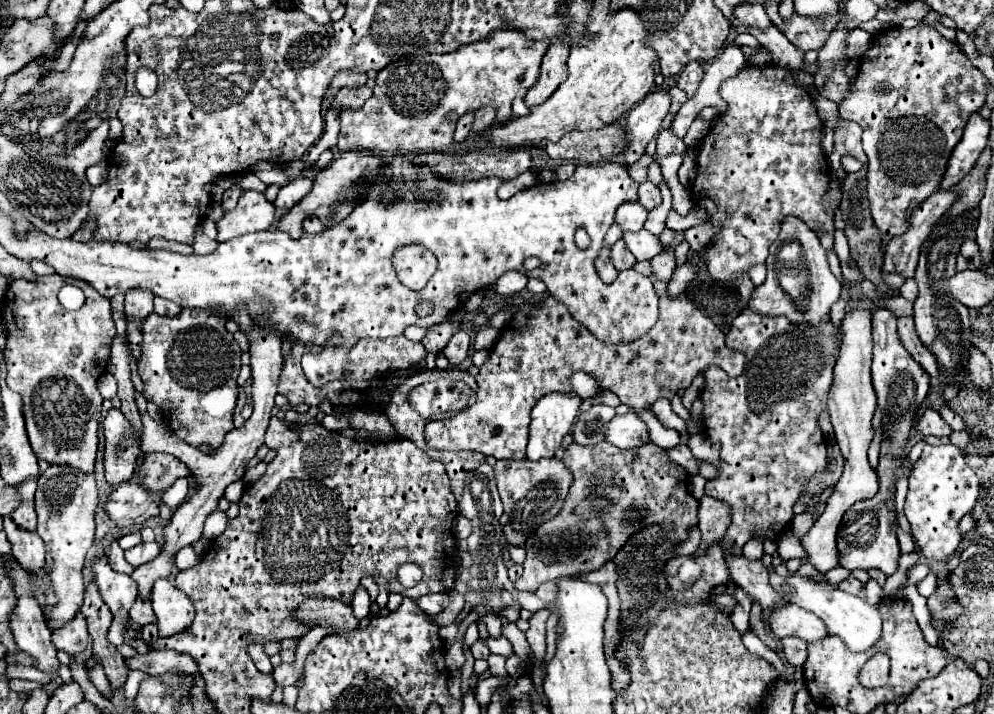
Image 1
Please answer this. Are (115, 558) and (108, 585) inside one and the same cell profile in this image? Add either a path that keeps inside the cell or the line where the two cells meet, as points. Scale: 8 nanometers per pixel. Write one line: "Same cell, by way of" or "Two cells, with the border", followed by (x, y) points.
Two cells, with the border (105, 557), (106, 561), (109, 563), (109, 566), (111, 566), (113, 570), (116, 570), (120, 573), (131, 575)

